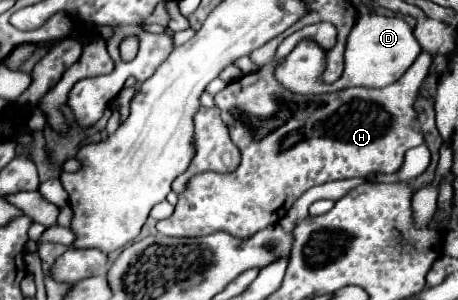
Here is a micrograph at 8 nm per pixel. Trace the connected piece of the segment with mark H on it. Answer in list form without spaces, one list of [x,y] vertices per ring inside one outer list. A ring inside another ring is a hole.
[[[421,52],[414,64],[396,84],[386,88],[346,88],[332,94],[300,96],[284,90],[272,76],[276,62],[262,66],[258,72],[246,74],[232,82],[228,88],[214,96],[220,116],[230,130],[232,142],[242,152],[240,166],[234,174],[207,171],[190,178],[186,190],[180,192],[176,210],[170,218],[158,222],[158,232],[164,236],[206,236],[212,232],[230,232],[232,236],[248,238],[258,230],[280,218],[280,212],[288,210],[308,188],[344,178],[364,178],[370,172],[392,174],[402,166],[404,152],[414,148],[422,140],[422,132],[412,126],[416,120],[414,102],[418,90],[428,76],[432,55]]]

